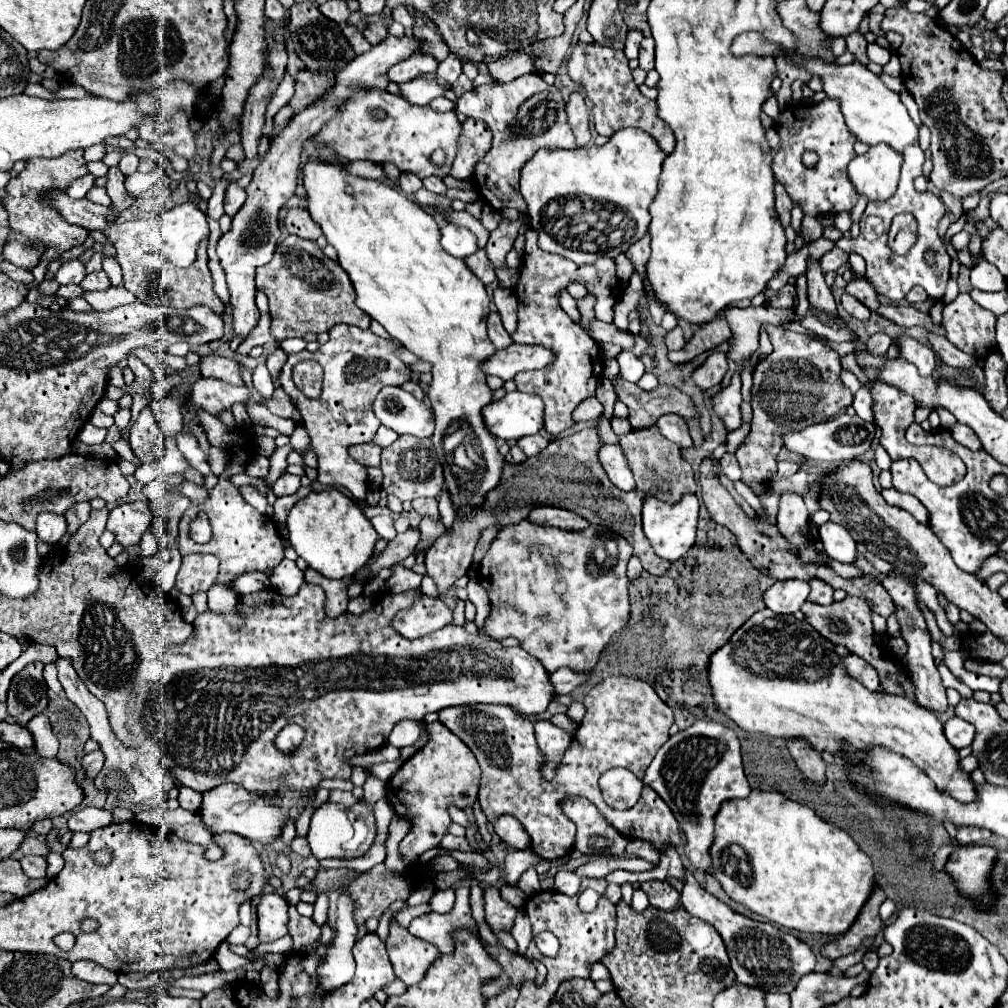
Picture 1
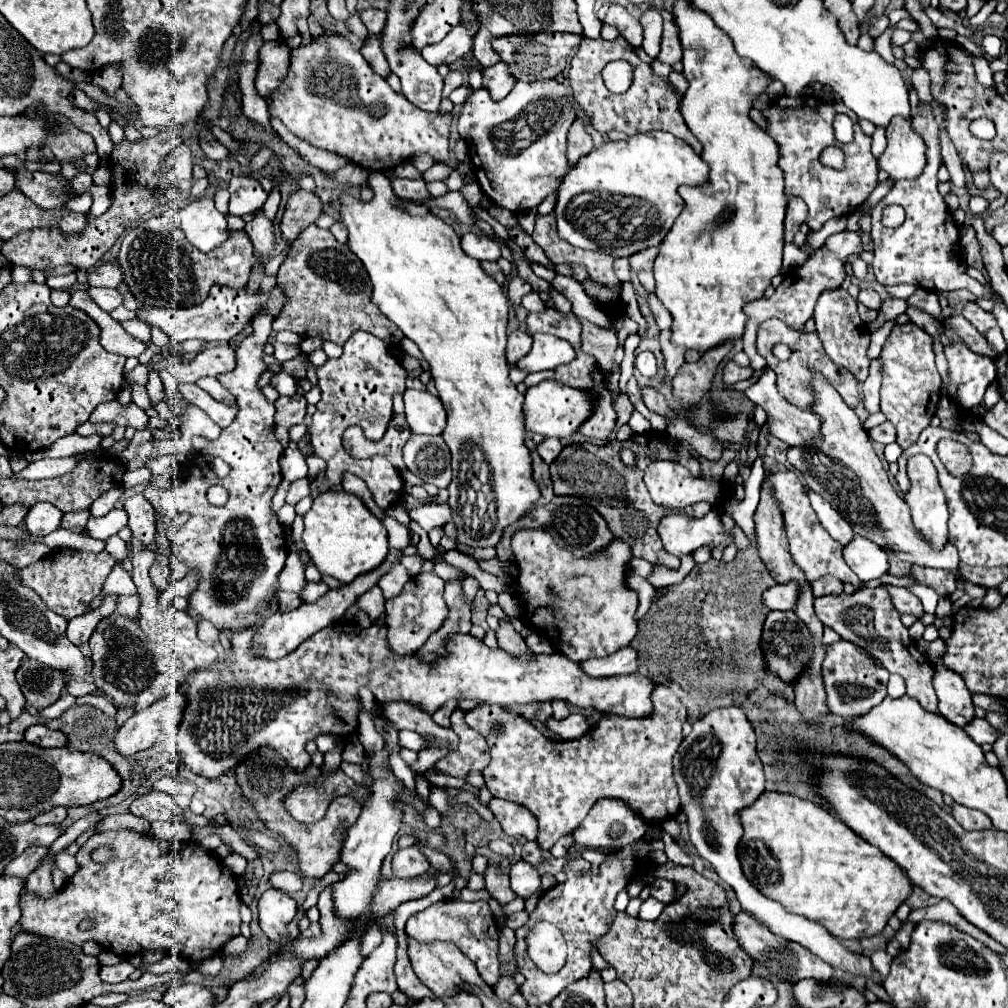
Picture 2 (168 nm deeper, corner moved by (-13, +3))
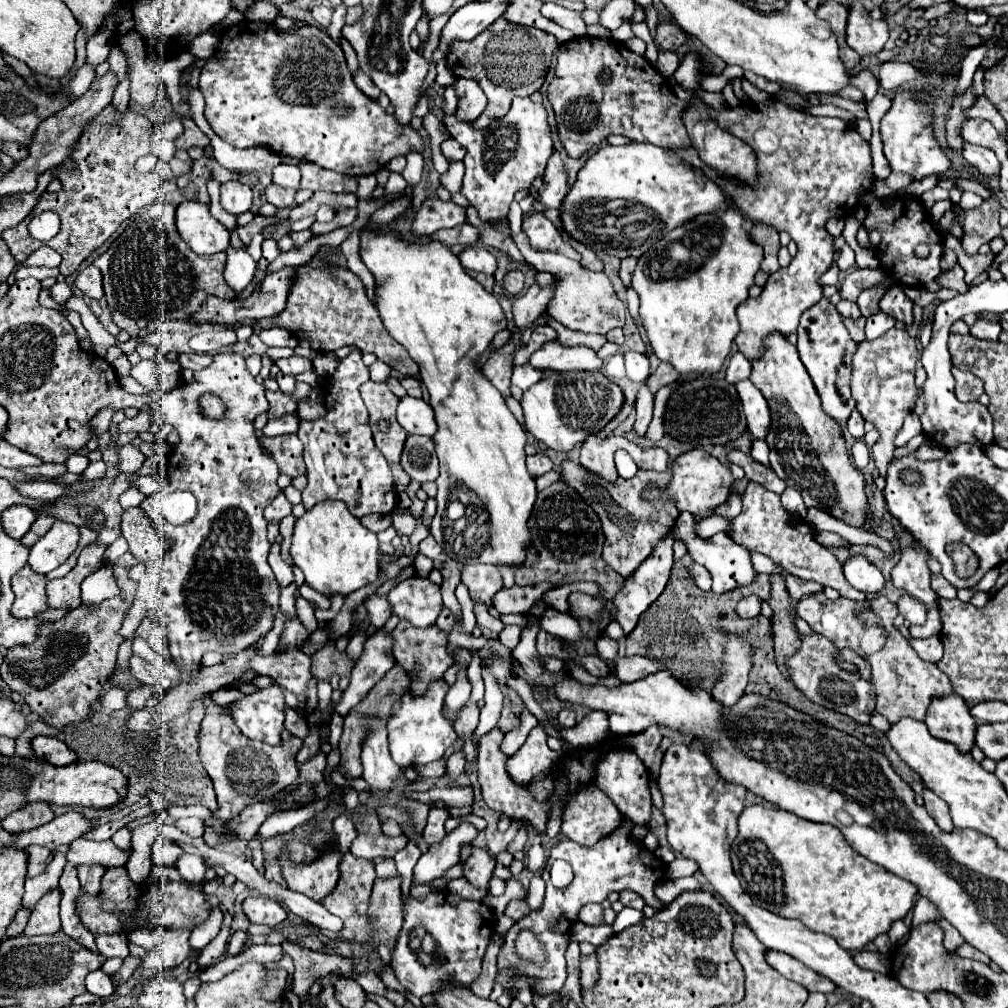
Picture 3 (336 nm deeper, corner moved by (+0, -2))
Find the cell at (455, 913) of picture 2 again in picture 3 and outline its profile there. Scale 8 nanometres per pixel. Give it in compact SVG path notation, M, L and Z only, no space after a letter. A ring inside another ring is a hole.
M432 891L424 901L410 897L410 903L404 909L404 925L400 929L390 963L402 987L416 997L422 997L436 991L444 977L452 977L462 985L476 981L480 975L486 945L492 935L490 915L494 913L480 901L462 899L450 891ZM424 933L436 941L436 949L430 955L430 965L424 965Z

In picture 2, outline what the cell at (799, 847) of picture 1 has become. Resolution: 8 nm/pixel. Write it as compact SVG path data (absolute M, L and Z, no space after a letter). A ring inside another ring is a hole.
M763 792L751 806L741 810L741 824L745 834L739 844L739 860L747 880L761 890L761 894L783 904L787 912L817 920L837 938L859 940L881 934L889 918L913 892L913 884L897 862L811 800L801 800L791 794Z

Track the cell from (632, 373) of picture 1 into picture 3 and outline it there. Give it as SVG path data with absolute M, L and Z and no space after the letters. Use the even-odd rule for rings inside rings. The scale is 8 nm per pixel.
M636 351L624 353L624 365L626 365L626 373L632 381L642 383L650 375L650 361L642 353L636 353Z

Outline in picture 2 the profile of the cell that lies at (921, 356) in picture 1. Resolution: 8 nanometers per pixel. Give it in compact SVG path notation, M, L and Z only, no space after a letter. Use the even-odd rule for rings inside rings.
M913 322L899 324L891 330L883 350L879 354L881 360L881 412L897 430L897 444L901 448L909 448L917 442L923 428L929 426L931 416L939 404L939 388L941 376L935 368L933 354L933 338L915 326Z

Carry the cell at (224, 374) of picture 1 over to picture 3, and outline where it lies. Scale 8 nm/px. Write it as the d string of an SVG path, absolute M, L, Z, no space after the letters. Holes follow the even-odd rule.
M182 353L178 355L178 361L182 363L182 369L190 369L190 371L202 371L204 367L212 365L212 355L198 355L198 353Z

